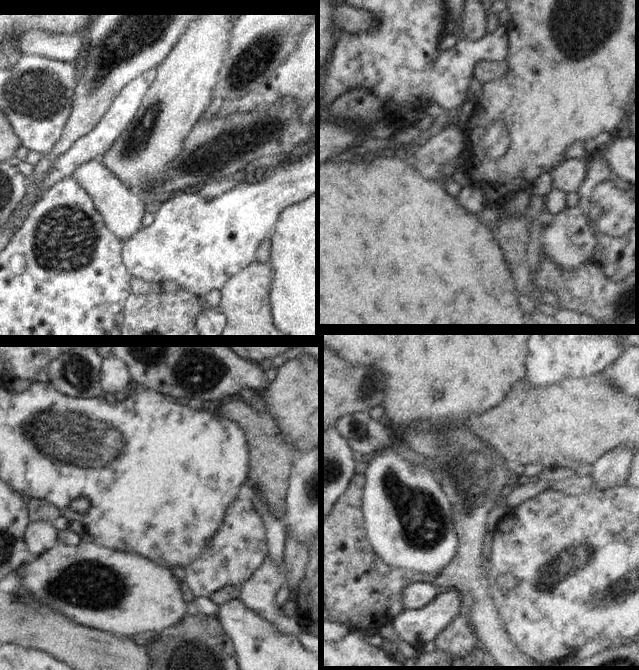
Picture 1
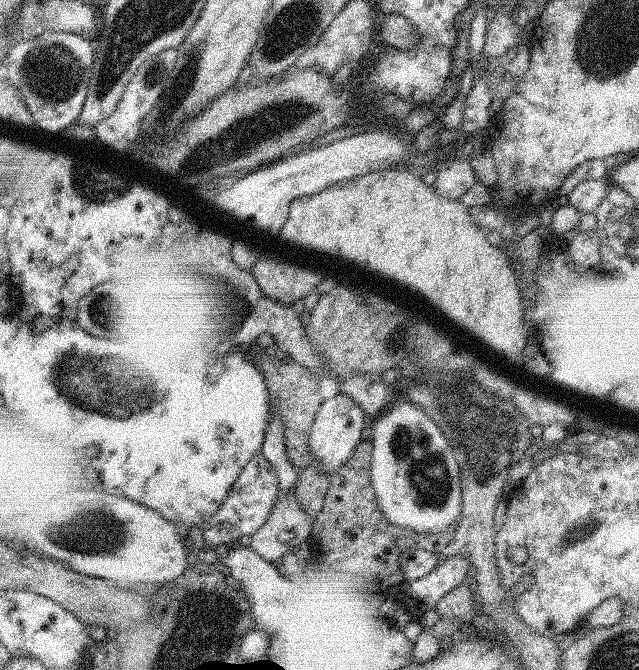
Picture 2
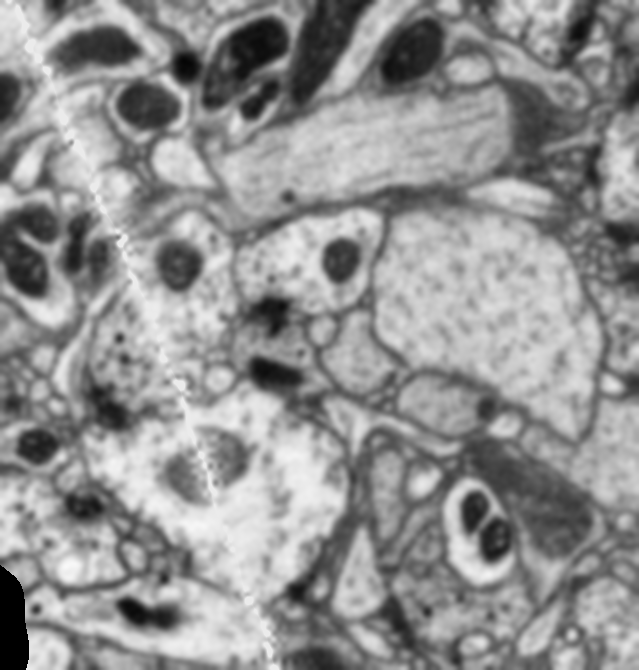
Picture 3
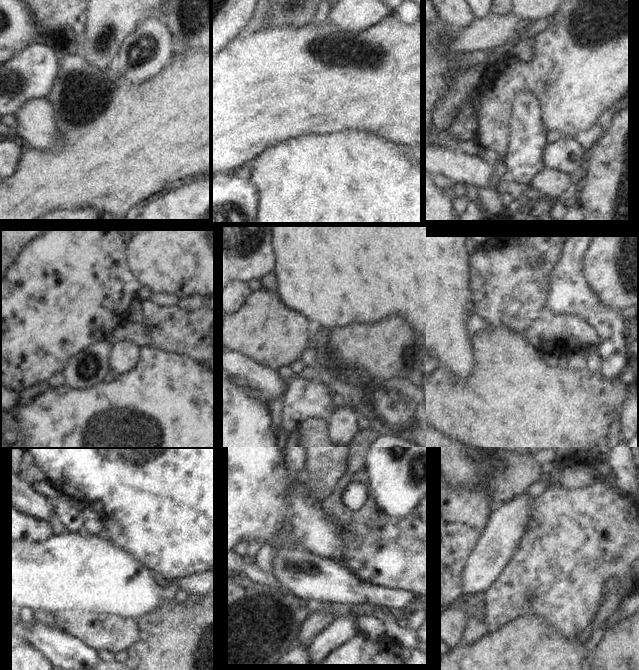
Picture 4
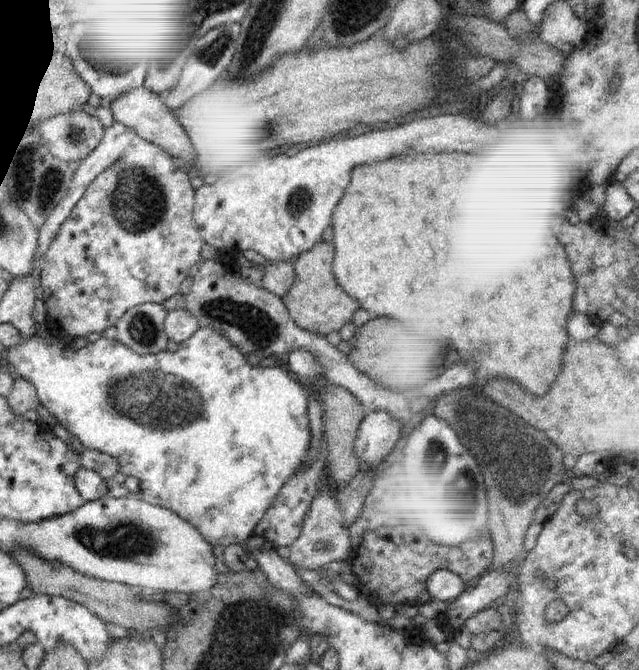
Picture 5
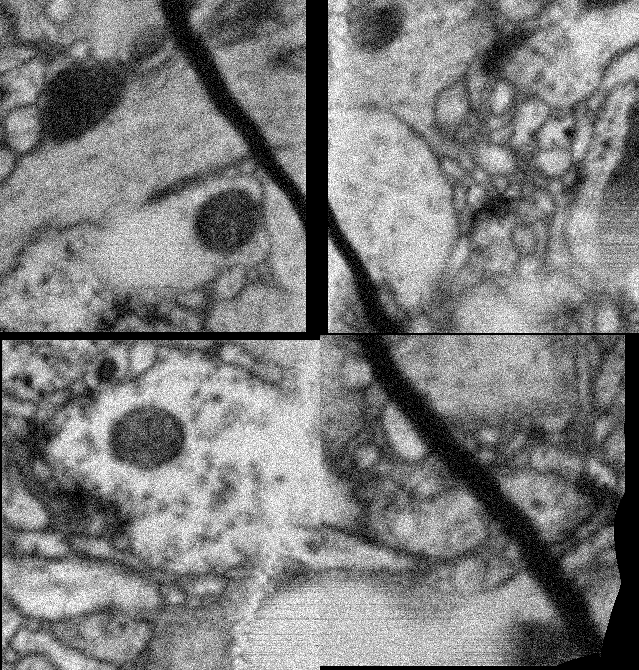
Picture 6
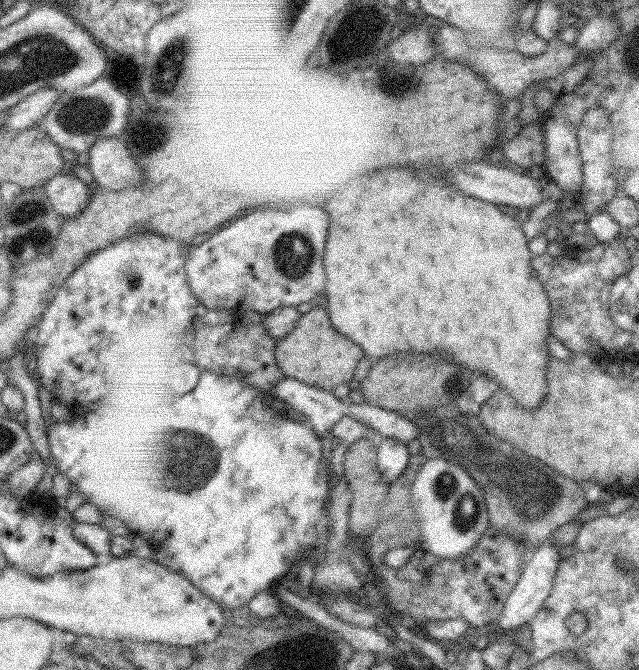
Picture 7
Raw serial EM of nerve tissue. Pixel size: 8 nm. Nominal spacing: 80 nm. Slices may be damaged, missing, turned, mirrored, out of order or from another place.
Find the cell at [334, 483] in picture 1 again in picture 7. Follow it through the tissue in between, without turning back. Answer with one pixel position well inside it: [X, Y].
[392, 457]

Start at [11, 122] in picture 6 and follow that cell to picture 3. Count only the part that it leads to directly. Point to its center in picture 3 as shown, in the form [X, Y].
[177, 163]

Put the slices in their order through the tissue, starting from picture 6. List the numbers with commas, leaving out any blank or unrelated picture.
6, 4, 7, 3, 5, 2, 1

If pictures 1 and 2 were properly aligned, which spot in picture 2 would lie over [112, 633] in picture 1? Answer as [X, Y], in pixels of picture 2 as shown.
[118, 582]

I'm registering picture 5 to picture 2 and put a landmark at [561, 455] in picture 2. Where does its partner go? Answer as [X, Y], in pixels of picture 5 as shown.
[588, 490]

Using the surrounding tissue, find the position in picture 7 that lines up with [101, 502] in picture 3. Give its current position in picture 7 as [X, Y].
[58, 492]

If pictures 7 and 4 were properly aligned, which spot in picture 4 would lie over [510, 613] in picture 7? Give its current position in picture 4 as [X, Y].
[458, 587]

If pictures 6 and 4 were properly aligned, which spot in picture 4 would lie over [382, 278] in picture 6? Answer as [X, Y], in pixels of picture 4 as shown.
[403, 296]

